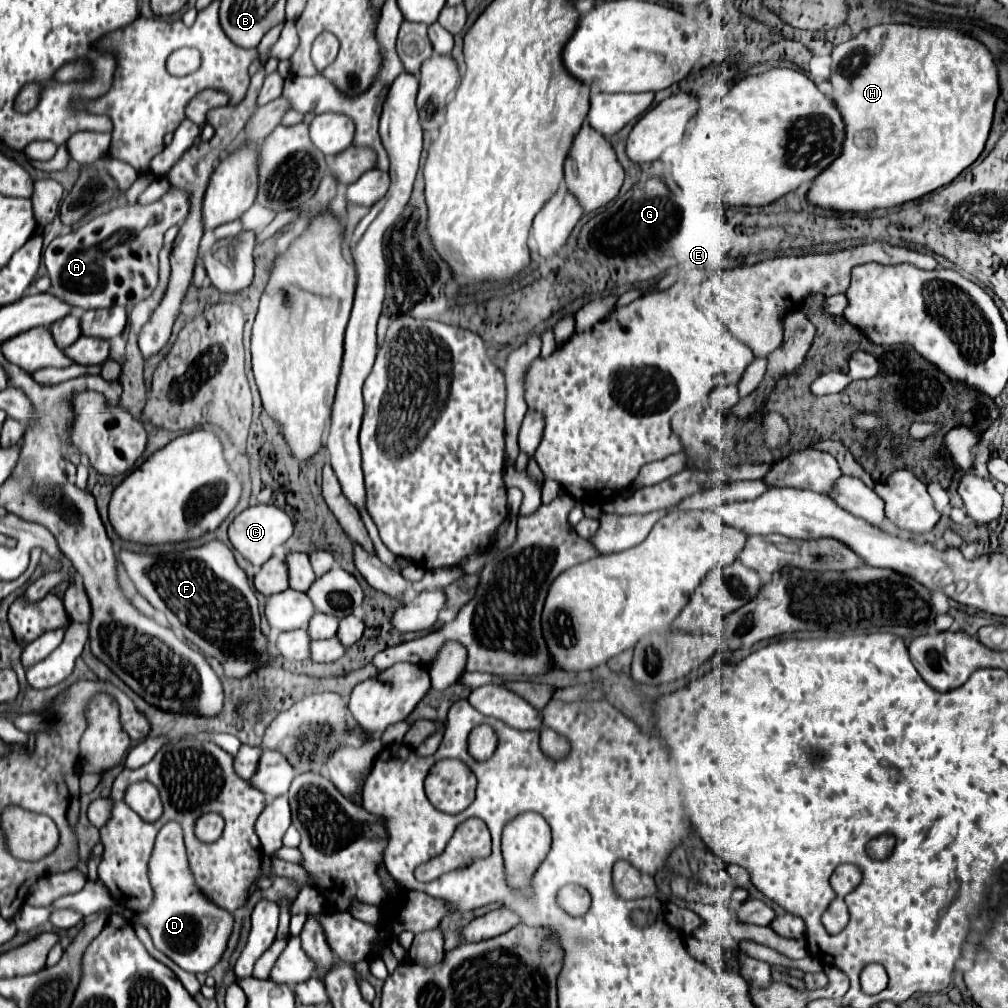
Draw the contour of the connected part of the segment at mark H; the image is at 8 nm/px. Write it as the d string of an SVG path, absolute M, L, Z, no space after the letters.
M876 25L832 49L832 103L844 119L844 151L814 179L806 201L838 213L870 213L920 199L948 185L984 149L998 99L996 65L988 49L956 31L912 25Z

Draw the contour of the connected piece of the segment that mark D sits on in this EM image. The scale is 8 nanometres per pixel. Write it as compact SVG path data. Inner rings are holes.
M166 823L156 837L150 859L150 883L154 889L154 903L144 915L138 915L138 919L152 935L154 945L184 971L210 971L226 949L232 931L232 915L212 905L196 889L188 865L183 832L178 823Z

